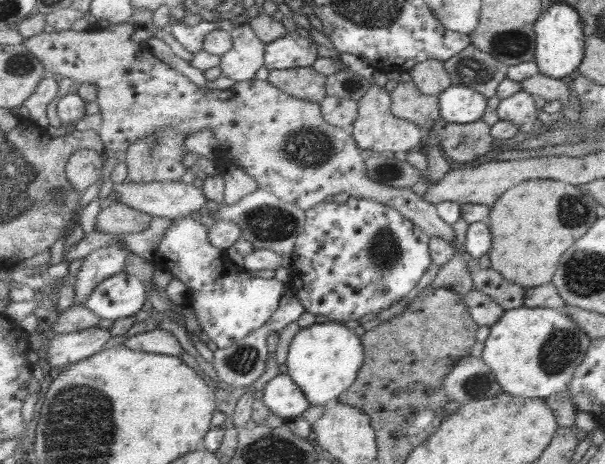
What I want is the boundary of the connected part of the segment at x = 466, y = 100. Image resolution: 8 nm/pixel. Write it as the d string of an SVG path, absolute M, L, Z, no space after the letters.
M453 85L440 95L442 117L453 123L473 123L486 111L487 97L461 85Z

